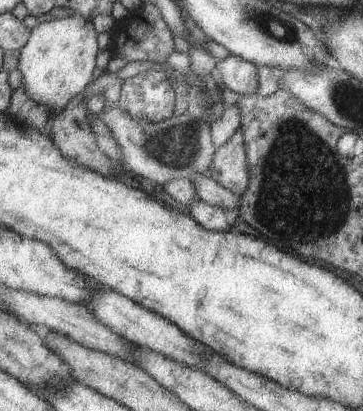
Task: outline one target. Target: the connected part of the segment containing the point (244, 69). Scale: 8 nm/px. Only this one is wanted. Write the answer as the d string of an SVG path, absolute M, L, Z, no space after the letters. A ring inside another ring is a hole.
M227 55L223 61L215 63L215 73L221 77L221 83L235 91L237 95L253 95L259 85L259 75L257 75L257 65L235 57Z

